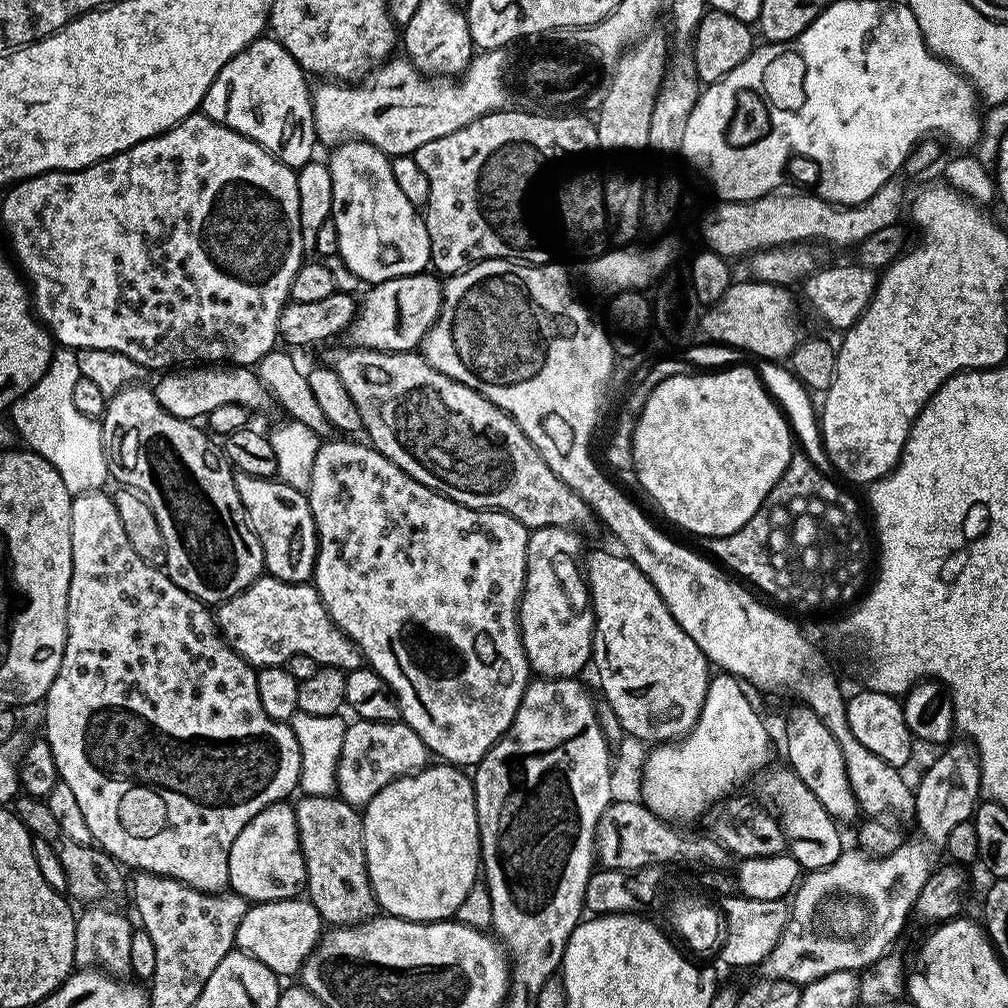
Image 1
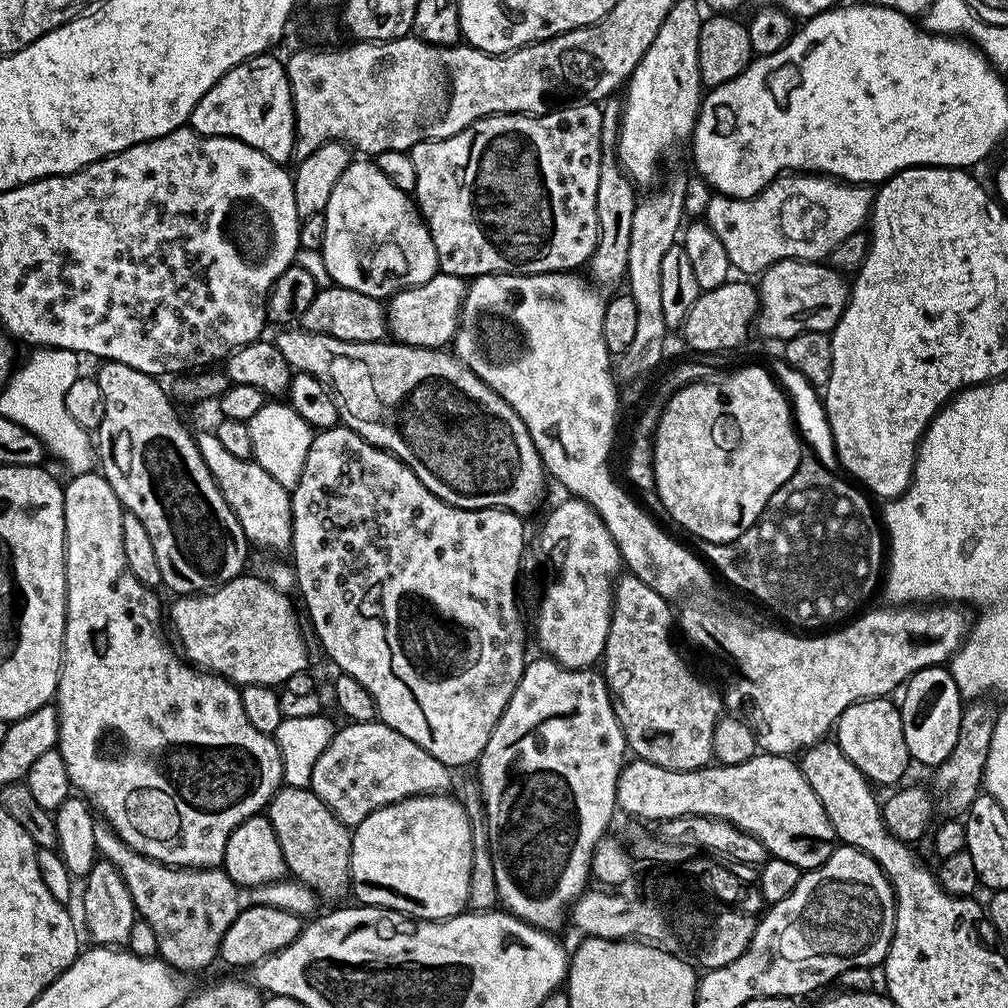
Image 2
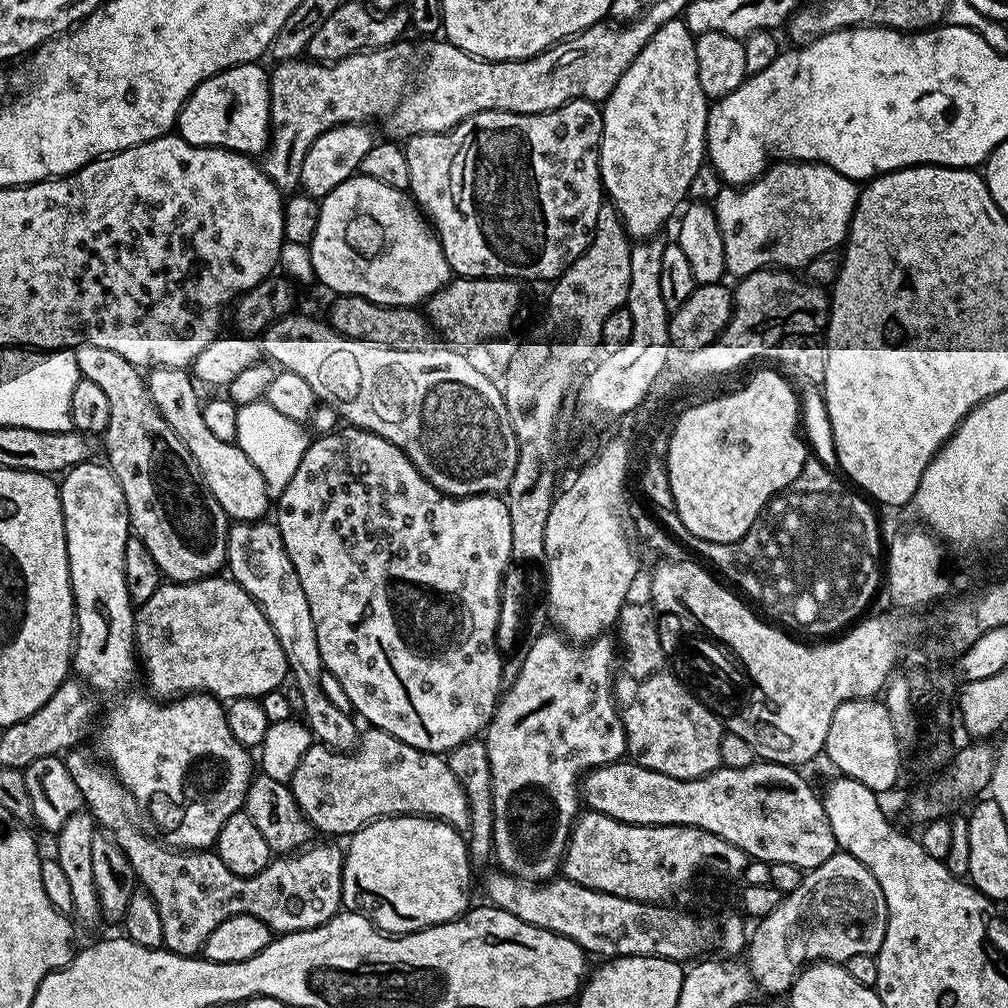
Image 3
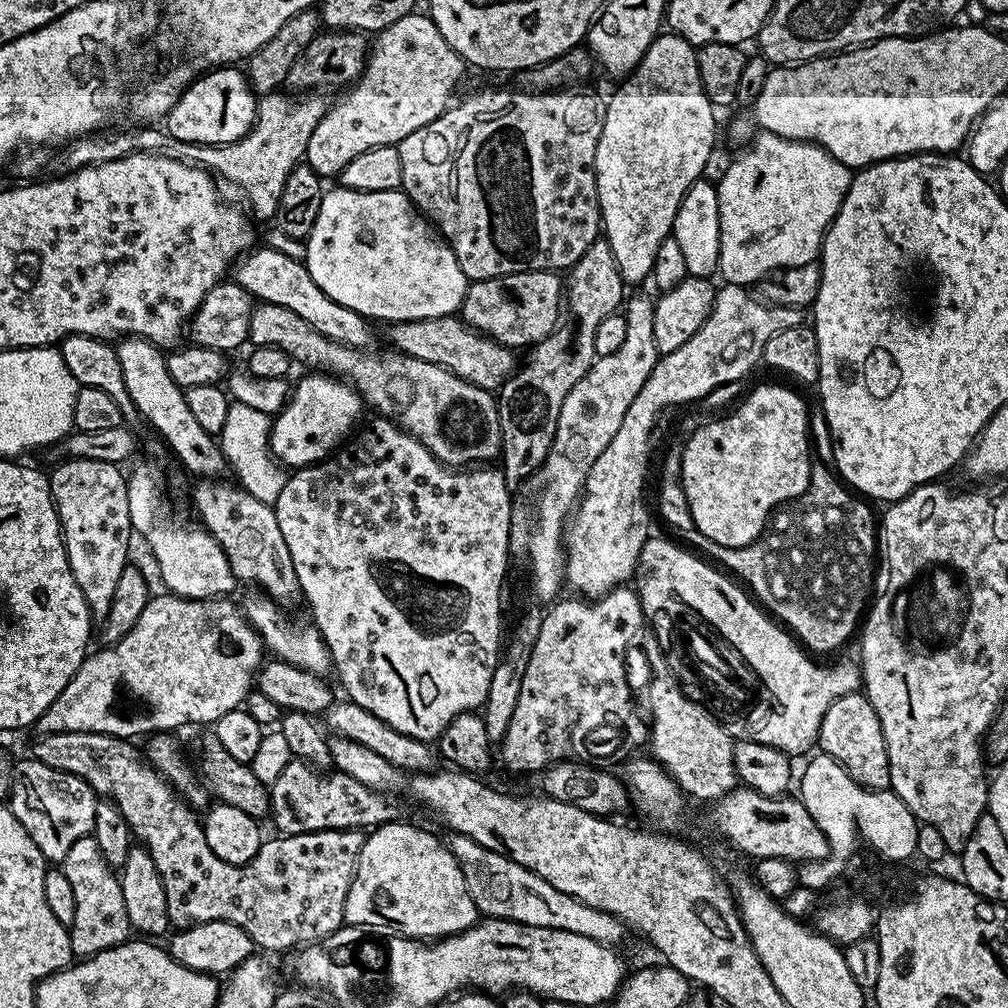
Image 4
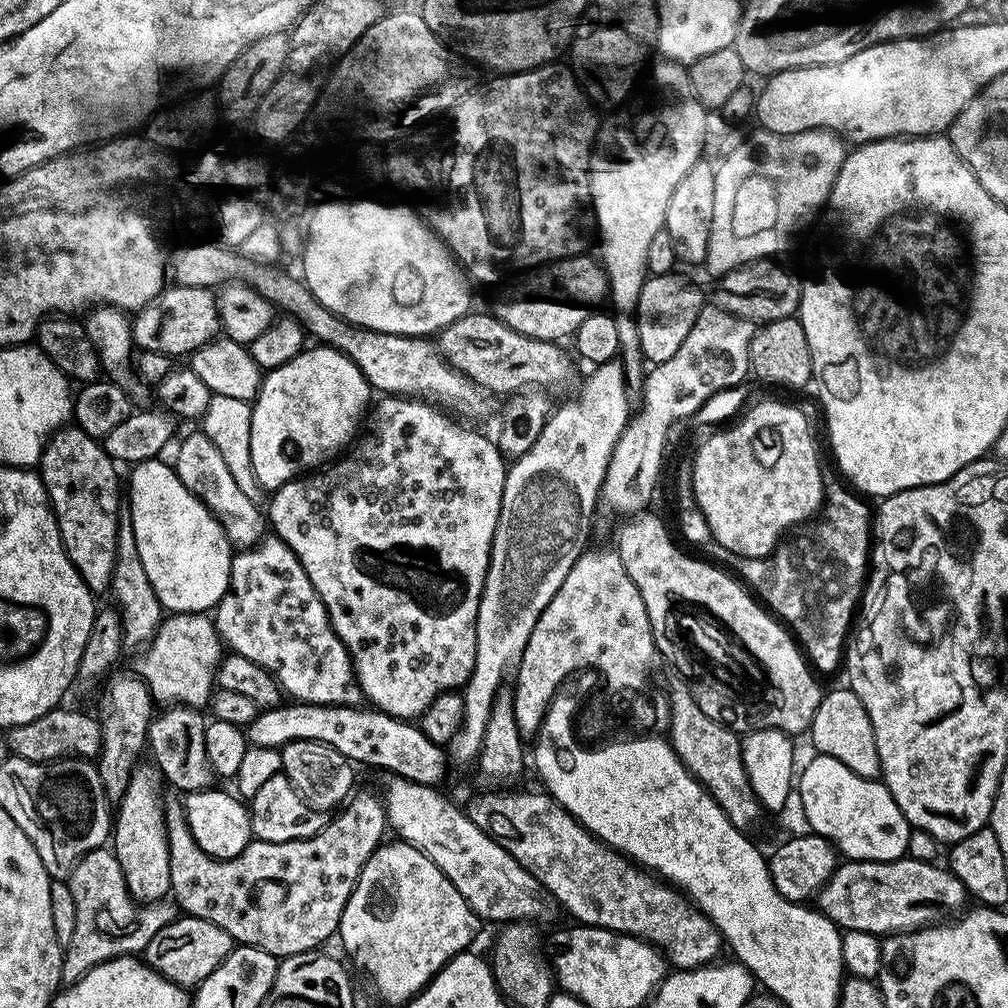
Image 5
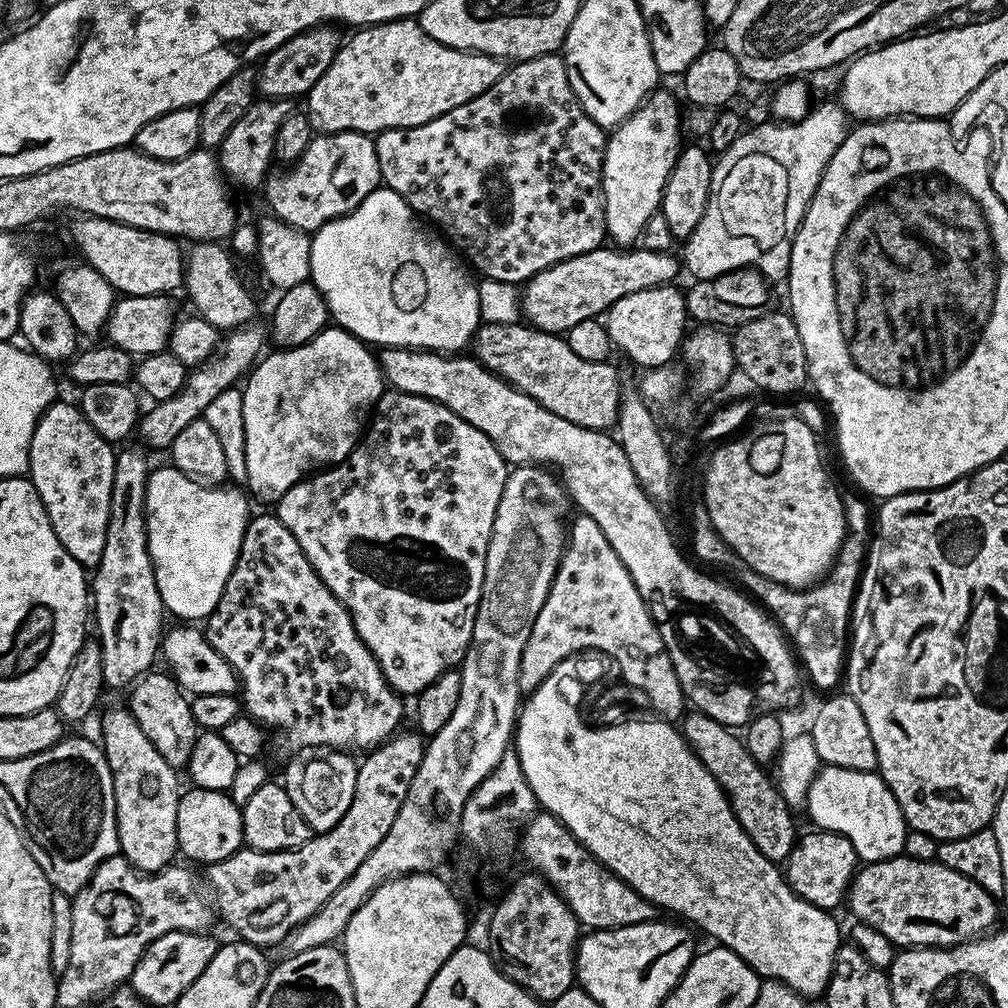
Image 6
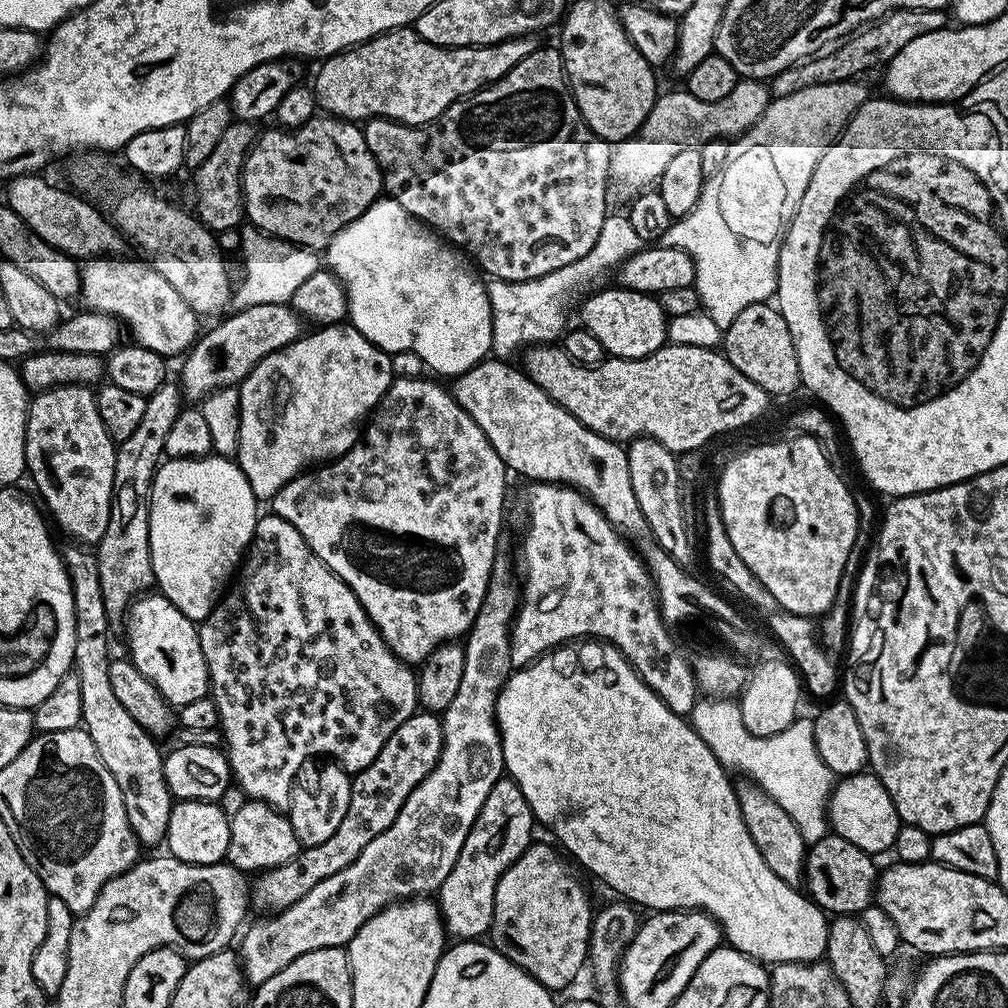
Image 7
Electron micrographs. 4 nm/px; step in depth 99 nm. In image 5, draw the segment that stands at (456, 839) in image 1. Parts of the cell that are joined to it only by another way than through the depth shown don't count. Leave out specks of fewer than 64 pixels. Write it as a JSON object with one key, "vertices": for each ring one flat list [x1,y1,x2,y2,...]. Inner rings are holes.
{"vertices":[[403,842,396,844,381,843,372,851,372,857,364,863,362,874,358,878,356,888,344,907,340,919,338,940,344,943,352,960,372,979,372,988,380,1000,388,1004,407,1005,416,993,422,991,428,981,460,952,469,947,468,944,480,932,482,921,474,909,458,894,458,890,416,848]]}

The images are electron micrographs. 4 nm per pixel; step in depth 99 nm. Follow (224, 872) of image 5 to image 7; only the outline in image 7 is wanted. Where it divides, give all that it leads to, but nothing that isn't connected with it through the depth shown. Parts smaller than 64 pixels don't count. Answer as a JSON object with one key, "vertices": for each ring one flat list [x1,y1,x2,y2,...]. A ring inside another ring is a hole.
{"vertices":[[417,710,412,713,410,718,406,718,406,722,402,722,402,726,398,726,398,730,394,730,394,734,390,734,390,738,382,746,378,758,374,758,374,762,370,762,370,766,366,766,361,772,357,772,351,777,352,797,349,809,342,819,342,824,338,826,338,830,334,831,334,836,327,838,326,842,322,842,321,845,315,845,312,848,305,847,303,850,297,851,289,864,279,864,276,868,269,868,259,873,253,879,256,881,251,881,250,884,251,907,255,911,257,908,260,914,278,913,284,908,289,908,294,902,298,902,298,898,302,898,302,894,310,894,310,890,314,890,314,886,318,886,318,882,338,874,338,870,346,870,346,866,350,866,350,862,354,862,354,858,358,858,358,854,362,854,362,850,366,850,366,846,370,842,374,842,374,838,378,838,378,834,382,834,382,830,386,830,386,826,390,826,390,822,394,822,394,818,398,818,398,810,402,810,402,806,406,802,406,798,410,798,414,786,418,786,424,781,424,776,430,774,430,770,434,770,440,757,443,741,444,725,437,713]]}

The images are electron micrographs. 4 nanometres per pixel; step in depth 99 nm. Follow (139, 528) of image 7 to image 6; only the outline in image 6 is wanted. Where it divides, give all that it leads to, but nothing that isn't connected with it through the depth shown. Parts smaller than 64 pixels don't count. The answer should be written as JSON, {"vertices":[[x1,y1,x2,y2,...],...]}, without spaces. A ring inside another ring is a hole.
{"vertices":[[135,447,116,452,106,550,102,550,102,562,98,562,90,576,90,608,102,650,102,674,109,689,127,689,155,665,152,663,161,655,162,637,166,631,166,609,162,594,158,594,158,582,148,553,146,486,150,483,149,453,143,447]]}

